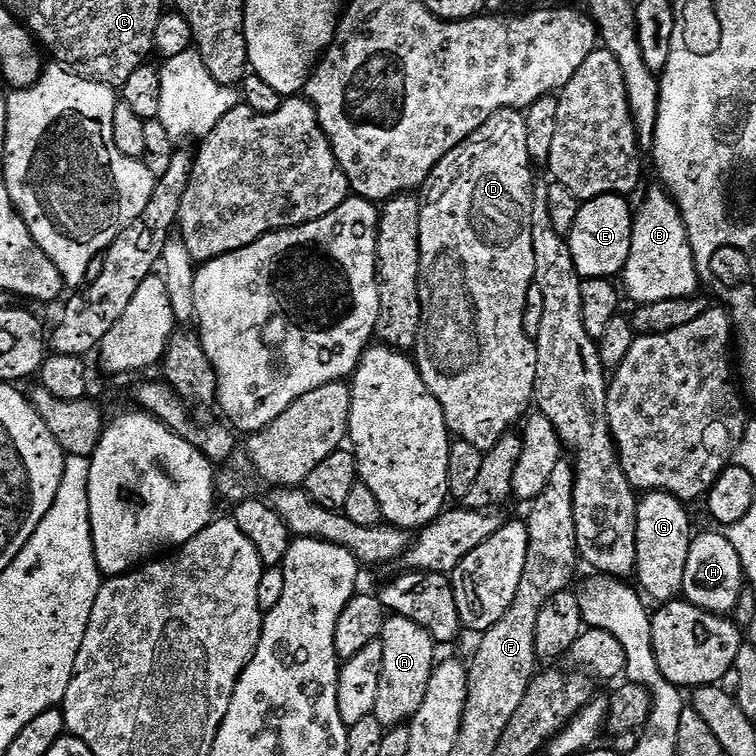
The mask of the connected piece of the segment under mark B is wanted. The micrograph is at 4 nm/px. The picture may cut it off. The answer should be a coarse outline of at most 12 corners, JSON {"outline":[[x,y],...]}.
{"outline":[[655,186],[634,212],[623,291],[637,305],[697,291],[688,228]]}

